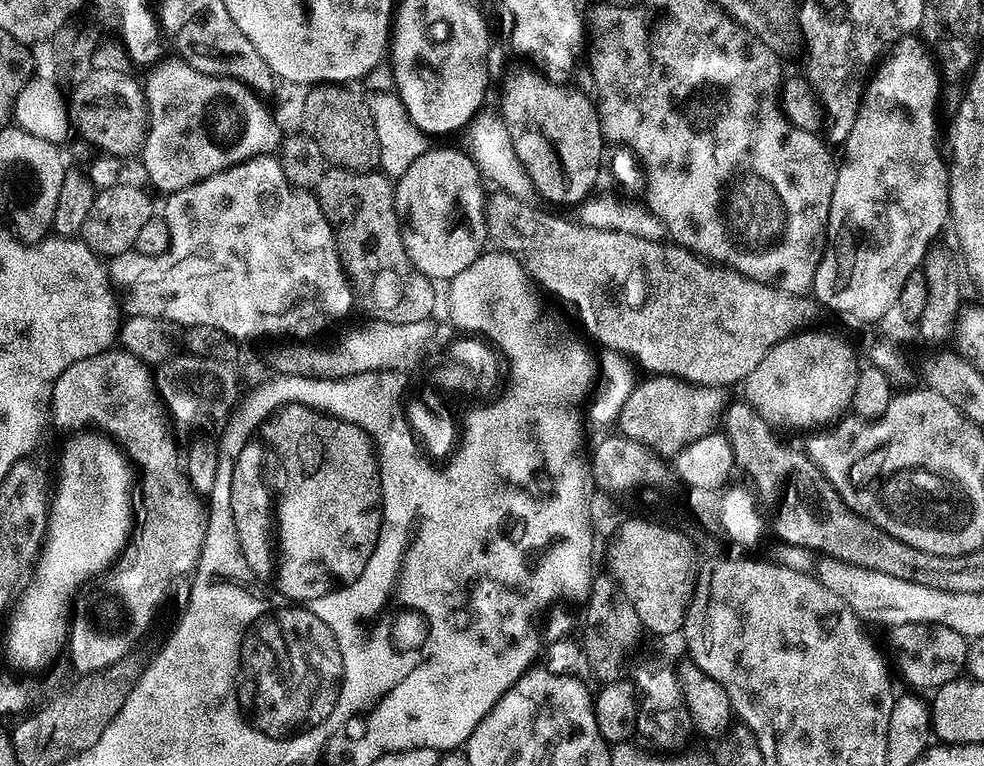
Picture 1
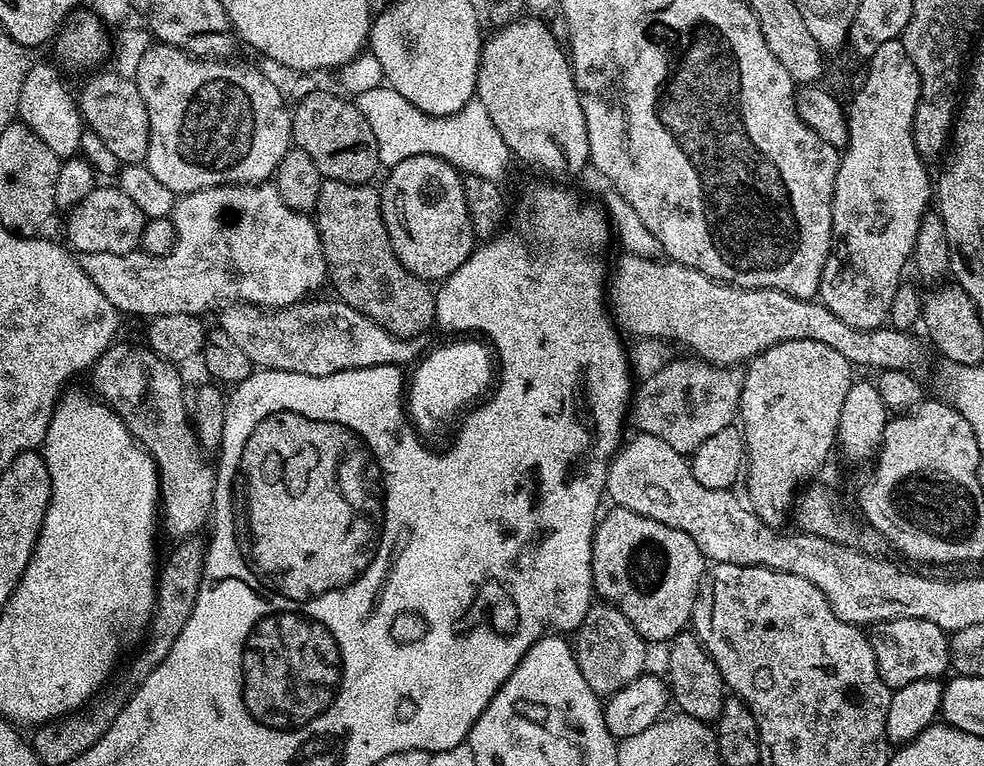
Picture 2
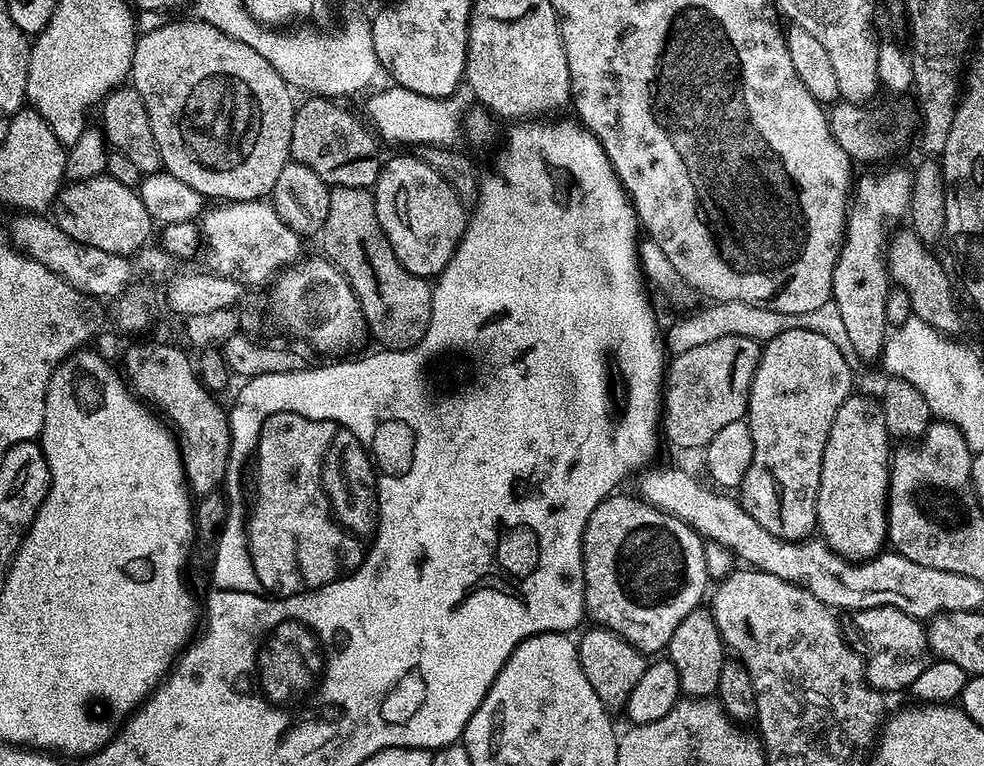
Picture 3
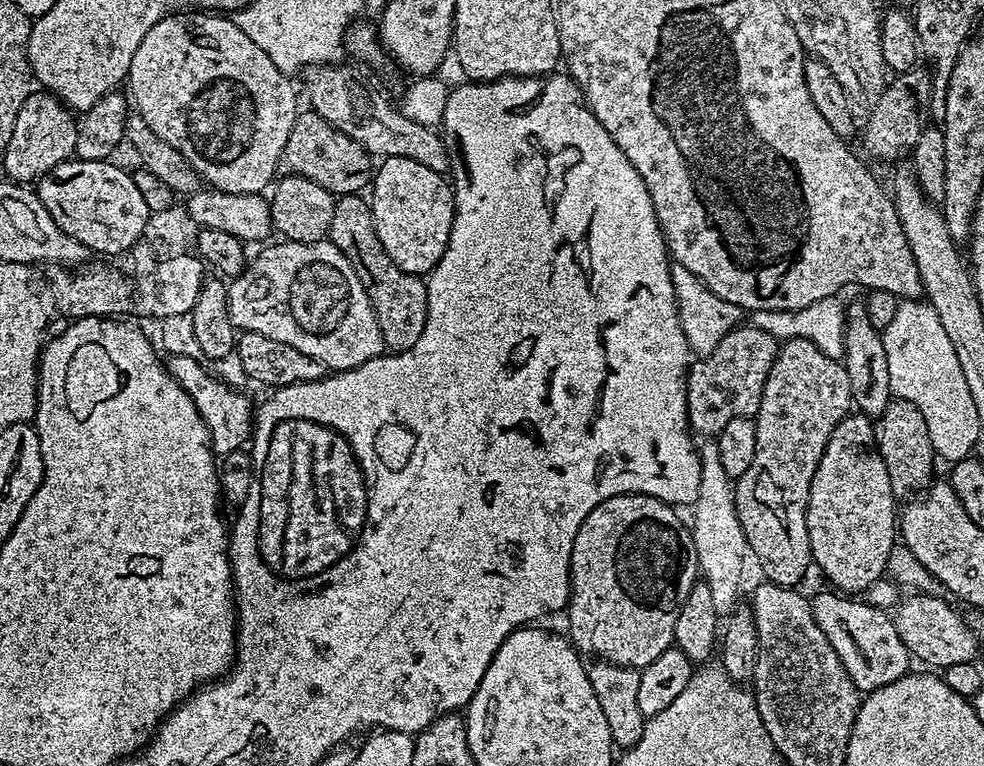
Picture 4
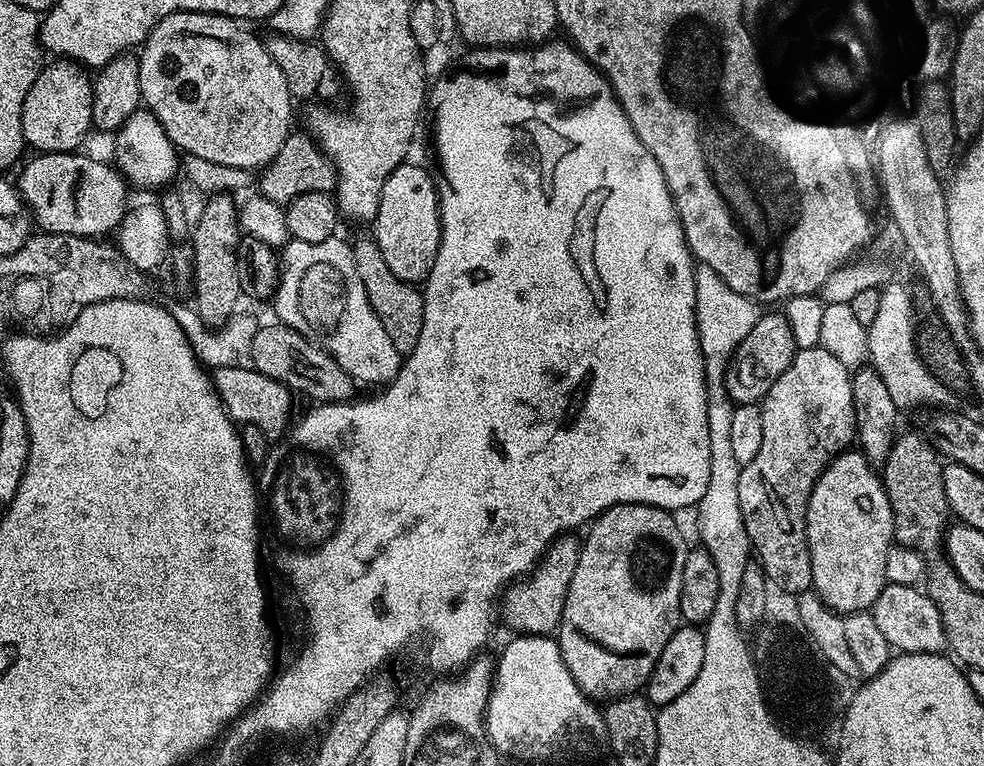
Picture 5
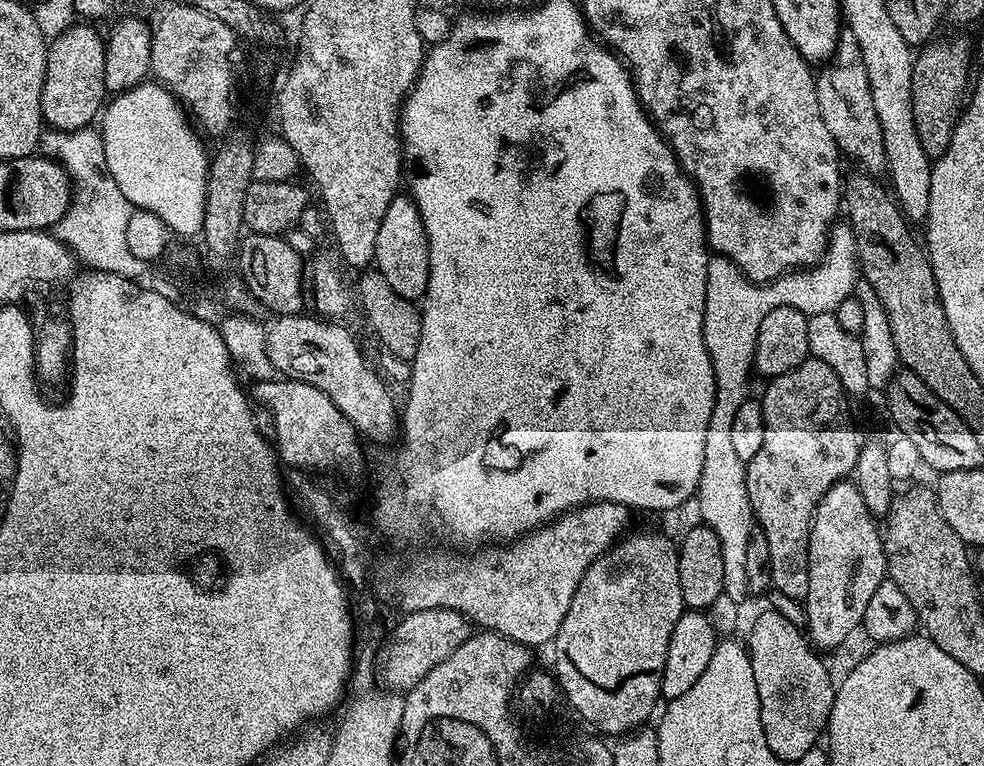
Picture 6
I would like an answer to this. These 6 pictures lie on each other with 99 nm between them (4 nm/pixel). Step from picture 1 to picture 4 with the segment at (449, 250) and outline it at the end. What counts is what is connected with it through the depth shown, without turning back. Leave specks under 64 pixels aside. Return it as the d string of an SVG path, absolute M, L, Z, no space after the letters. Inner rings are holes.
M386 156L379 161L375 169L370 185L371 192L370 203L374 226L378 230L378 242L382 242L386 254L390 254L390 258L399 268L421 278L427 277L442 258L450 242L450 230L454 226L456 213L453 185L441 173L430 170L430 166L422 166L422 162L414 162L410 158Z

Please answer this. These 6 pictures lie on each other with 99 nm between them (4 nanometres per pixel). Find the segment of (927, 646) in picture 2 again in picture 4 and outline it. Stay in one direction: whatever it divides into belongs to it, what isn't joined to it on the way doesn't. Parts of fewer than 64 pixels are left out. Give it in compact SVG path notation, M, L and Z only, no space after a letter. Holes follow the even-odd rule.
M836 590L827 591L811 597L814 620L822 626L822 634L826 634L838 658L842 658L842 666L846 666L846 674L850 674L850 682L854 682L857 690L867 694L908 675L910 653L906 642L898 636L895 619L885 609L868 603L867 599L853 598Z

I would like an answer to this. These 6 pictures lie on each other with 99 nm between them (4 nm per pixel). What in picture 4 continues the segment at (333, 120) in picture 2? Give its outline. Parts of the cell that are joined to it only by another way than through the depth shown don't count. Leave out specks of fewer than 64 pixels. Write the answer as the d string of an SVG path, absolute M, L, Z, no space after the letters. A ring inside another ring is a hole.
M305 110L297 115L294 126L290 130L290 138L286 138L286 146L280 155L279 171L290 176L310 179L339 198L363 193L371 185L374 175L374 160L364 147L358 142L354 142L354 138L350 138L346 134L342 134L342 130L330 126L330 122L326 122L326 118L322 118L318 113Z

